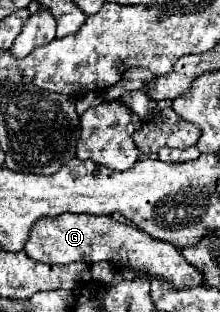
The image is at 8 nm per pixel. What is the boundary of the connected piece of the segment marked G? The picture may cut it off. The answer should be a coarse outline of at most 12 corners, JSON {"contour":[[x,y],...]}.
{"contour":[[111,216],[39,220],[25,252],[47,264],[101,260],[175,288],[203,274],[169,242]]}

